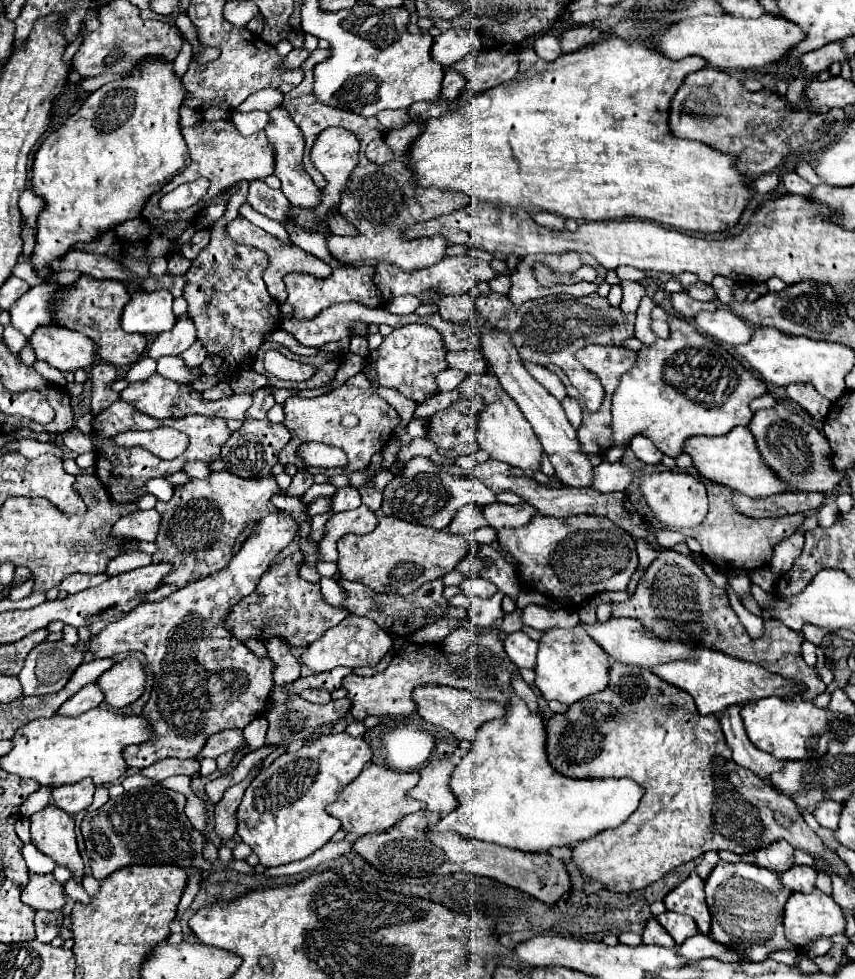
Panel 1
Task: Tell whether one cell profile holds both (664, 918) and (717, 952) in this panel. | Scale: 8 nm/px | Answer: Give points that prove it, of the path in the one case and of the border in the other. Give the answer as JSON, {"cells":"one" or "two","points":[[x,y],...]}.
{"cells":"two","points":[[676,946],[680,946],[682,943],[684,943],[684,941],[686,941],[686,939],[689,939],[690,937],[697,935],[699,932]]}

